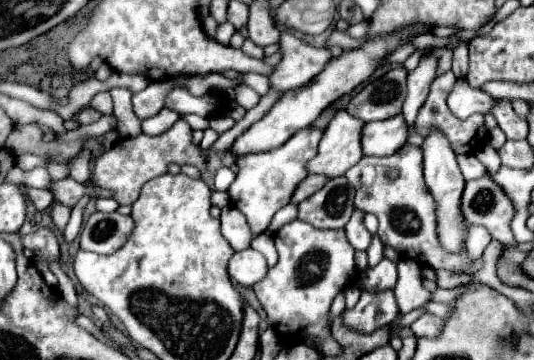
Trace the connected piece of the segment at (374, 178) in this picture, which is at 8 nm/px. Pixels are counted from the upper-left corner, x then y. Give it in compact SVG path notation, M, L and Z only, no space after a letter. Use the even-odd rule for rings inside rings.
M406 143L402 149L398 149L394 155L388 155L388 157L364 156L358 165L354 165L352 169L346 171L346 179L356 189L354 207L362 209L366 213L374 213L378 217L378 223L380 223L378 237L382 239L384 245L388 243L402 257L414 259L414 261L418 261L420 265L426 265L426 267L444 267L448 271L468 267L466 251L462 251L460 255L450 255L450 253L446 253L438 245L438 239L436 239L436 203L434 203L432 193L428 191L428 187L424 183L424 175L422 175L422 149L420 147L414 147L414 145ZM390 171L398 171L398 177L392 179L388 175Z

